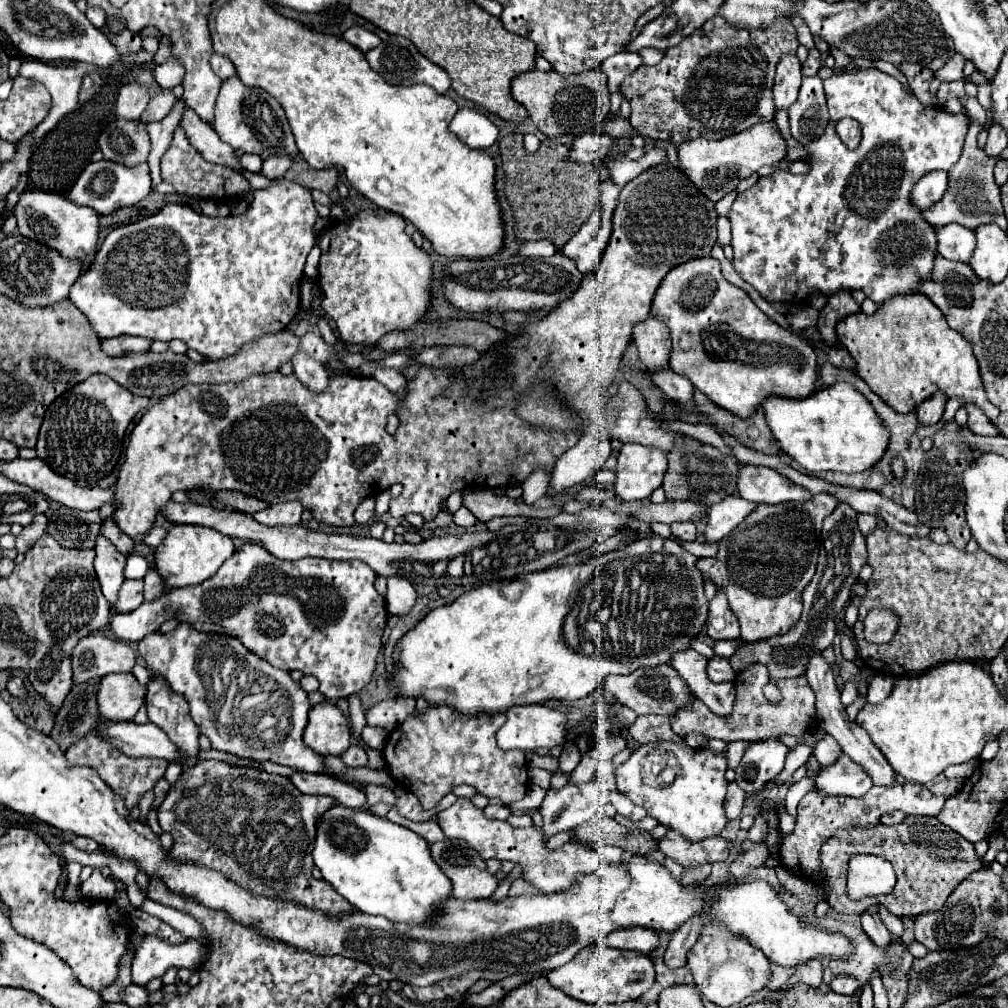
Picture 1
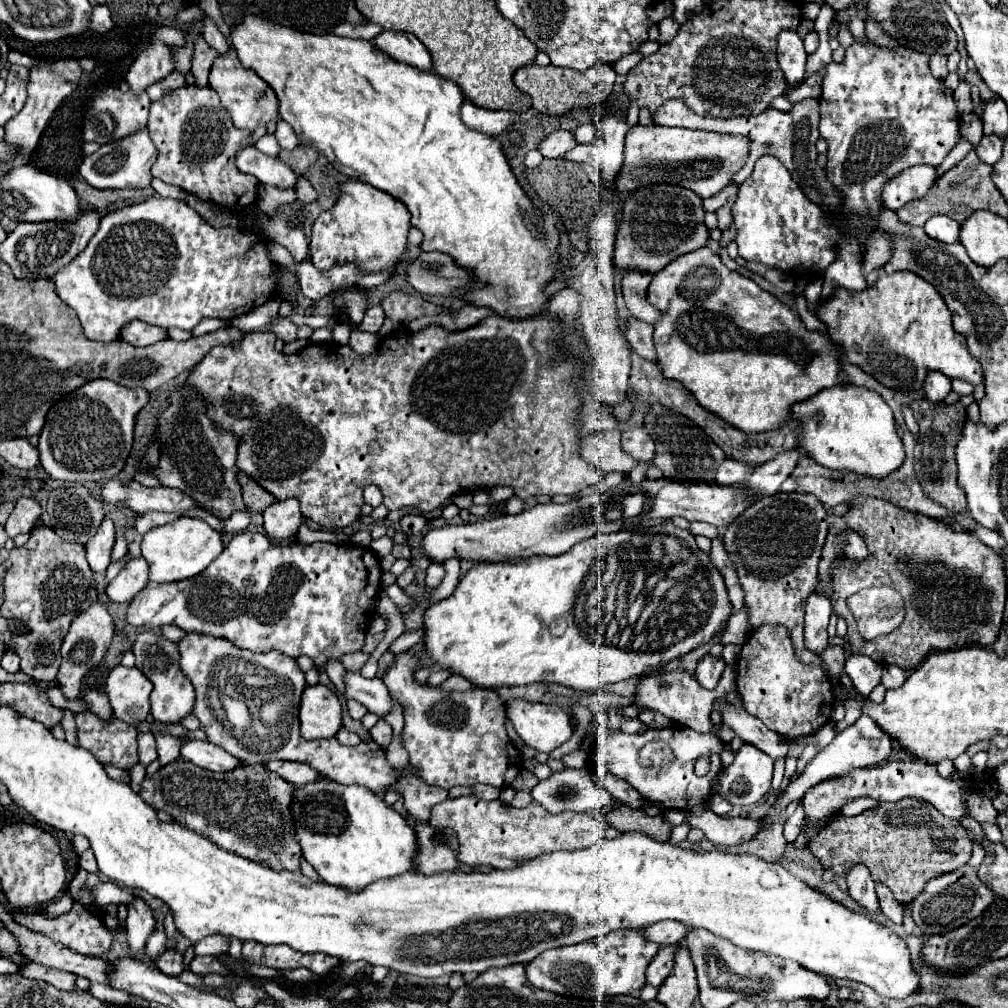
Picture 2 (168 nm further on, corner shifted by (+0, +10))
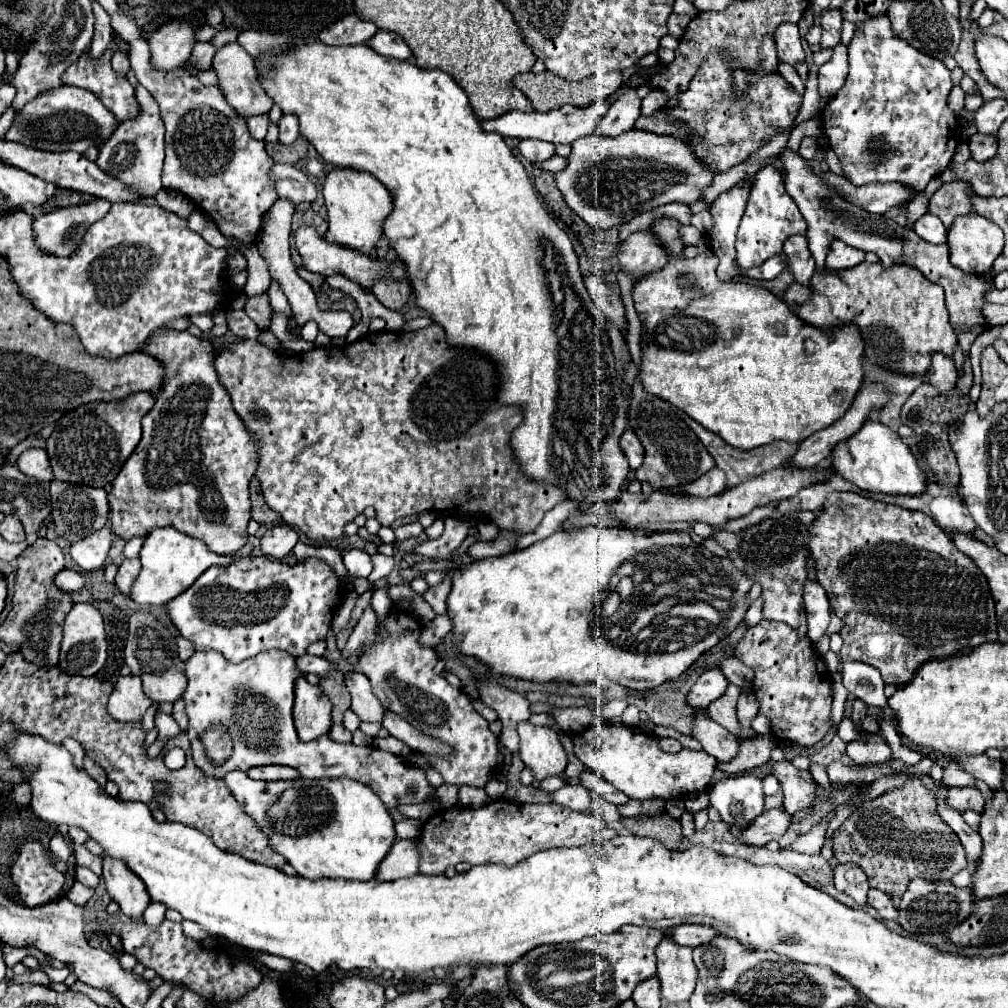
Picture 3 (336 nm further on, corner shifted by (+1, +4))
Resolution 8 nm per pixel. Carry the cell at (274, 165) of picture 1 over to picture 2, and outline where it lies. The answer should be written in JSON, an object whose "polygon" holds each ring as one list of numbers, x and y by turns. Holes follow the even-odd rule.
{"polygon":[[279,120,279,122,277,122,277,132,275,132,275,136,277,136,281,148,291,150,291,148,295,148,295,146,299,144,299,140,297,140,291,124,287,124,285,120]]}

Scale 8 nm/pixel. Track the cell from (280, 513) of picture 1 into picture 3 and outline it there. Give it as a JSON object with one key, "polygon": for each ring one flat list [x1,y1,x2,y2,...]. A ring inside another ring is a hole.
{"polygon":[[276,524,276,526,270,526,262,536,262,552,266,556,280,560,282,556,292,552,296,542,298,542,298,534,292,526]]}

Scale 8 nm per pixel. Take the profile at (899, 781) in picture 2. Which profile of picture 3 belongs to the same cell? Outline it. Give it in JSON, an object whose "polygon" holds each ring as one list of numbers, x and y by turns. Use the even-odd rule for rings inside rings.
{"polygon":[[968,786,968,788,948,788,946,806,950,806,952,810,958,810,958,812,966,812,966,810,982,812,984,798,982,798,980,790,974,788,974,786]]}

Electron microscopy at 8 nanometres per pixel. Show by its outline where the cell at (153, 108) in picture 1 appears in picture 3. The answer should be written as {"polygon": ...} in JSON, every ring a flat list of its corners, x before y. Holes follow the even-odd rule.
{"polygon":[[198,42,190,54,190,58,186,60,184,68,186,72,190,74,196,74,196,72,202,72,202,70,208,70,210,64,212,64,212,58,214,58,216,50,210,42]]}

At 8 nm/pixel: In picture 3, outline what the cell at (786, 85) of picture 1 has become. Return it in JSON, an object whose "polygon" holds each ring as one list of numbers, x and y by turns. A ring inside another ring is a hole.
{"polygon":[[784,24,778,26,774,32,776,38,776,48,778,48,778,58,780,62,786,62,790,66,796,66,804,62,804,48,802,48,802,38,798,34,796,24]]}

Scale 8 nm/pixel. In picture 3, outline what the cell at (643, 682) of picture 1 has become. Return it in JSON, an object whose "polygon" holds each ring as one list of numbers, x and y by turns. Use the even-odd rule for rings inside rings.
{"polygon":[[694,710,692,724,694,724,694,728,692,728,694,738,718,762,730,762,738,754,738,742,734,738,734,734,730,734,724,726,714,722,708,716,708,710,702,710,702,714,698,714,698,710]]}

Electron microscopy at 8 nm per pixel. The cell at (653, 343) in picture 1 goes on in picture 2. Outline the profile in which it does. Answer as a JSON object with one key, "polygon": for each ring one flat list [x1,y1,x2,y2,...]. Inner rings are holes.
{"polygon":[[627,270,621,276,621,290,623,290,623,298,625,298,629,312,635,318,653,324,655,320,659,320,659,310,655,306,651,306,647,300,647,286,649,286,651,278,653,278,651,272]]}

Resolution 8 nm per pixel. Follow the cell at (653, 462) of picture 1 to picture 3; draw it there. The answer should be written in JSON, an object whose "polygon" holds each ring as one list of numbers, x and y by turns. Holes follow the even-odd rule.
{"polygon":[[630,426,626,428,626,432,622,434,620,438,620,448,624,450,628,462,630,462,630,468,636,470,640,464,642,464,642,458,644,458,644,450,642,450,642,444,638,442,638,436,634,434,634,430,630,430]]}

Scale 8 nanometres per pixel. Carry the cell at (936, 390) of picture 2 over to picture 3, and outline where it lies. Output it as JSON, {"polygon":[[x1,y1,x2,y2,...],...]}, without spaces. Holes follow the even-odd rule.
{"polygon":[[936,352,932,358,932,366,928,370,928,384,946,394,946,392,954,390,956,380,958,380,958,374,954,368,954,362,944,358,940,352]]}

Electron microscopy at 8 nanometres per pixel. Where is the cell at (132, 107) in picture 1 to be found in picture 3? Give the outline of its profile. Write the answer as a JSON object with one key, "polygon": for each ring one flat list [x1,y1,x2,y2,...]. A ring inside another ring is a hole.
{"polygon":[[170,22,156,30,148,40,152,66,162,72,182,68,194,46,194,32,188,22]]}

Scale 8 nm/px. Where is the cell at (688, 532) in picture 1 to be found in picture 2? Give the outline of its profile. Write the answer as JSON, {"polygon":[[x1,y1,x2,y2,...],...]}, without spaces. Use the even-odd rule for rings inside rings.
{"polygon":[[691,522,689,532,693,532,693,536,703,534,703,536,707,536,707,538,717,538,717,536,719,536,717,528,711,526,711,524,705,524,705,522]]}

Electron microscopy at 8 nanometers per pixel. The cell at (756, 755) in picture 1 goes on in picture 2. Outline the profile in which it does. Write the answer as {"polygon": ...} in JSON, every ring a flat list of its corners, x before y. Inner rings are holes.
{"polygon":[[743,744,731,766,723,768,715,778,713,792,733,806,749,806,759,802,771,790,773,764,763,752]]}

